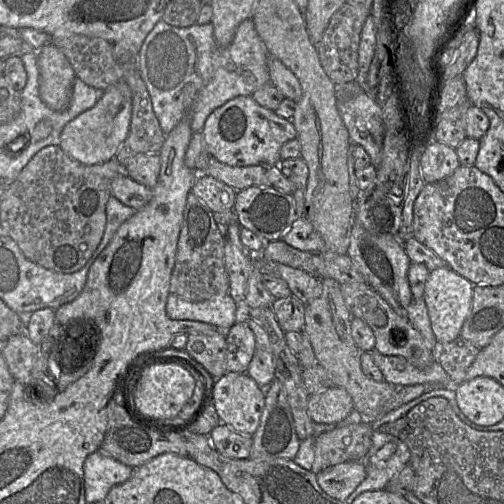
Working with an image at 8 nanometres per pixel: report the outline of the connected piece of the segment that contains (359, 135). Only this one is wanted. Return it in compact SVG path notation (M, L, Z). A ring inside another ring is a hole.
M362 91L354 99L339 102L338 109L352 144L361 145L374 166L382 159L385 129L378 103Z

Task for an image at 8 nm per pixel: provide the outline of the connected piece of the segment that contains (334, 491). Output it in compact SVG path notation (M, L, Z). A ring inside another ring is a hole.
M346 461L328 467L316 475L318 484L327 495L346 501L365 479L366 470L361 461Z

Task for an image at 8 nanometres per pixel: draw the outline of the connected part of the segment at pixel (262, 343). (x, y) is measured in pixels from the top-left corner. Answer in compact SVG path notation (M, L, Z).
M248 318L246 321L256 340L255 352L246 373L265 389L266 396L267 386L275 378L275 361L270 338L258 321L252 318Z

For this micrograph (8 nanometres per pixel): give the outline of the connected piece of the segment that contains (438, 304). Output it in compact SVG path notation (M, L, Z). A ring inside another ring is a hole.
M449 266L430 271L425 283L423 298L430 317L431 327L438 343L448 343L460 336L462 326L470 314L474 284Z

